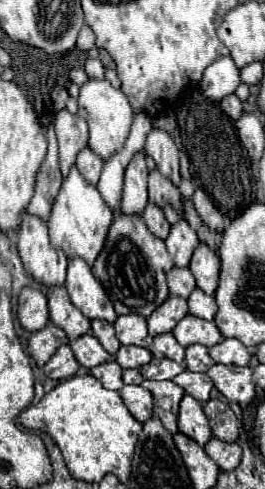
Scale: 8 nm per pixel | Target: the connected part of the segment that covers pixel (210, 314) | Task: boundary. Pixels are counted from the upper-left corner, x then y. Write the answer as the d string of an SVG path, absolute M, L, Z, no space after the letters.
M200 289L192 291L192 295L188 297L188 307L190 307L190 315L206 319L206 321L214 321L214 315L216 315L216 309L218 309L214 297L206 295Z

